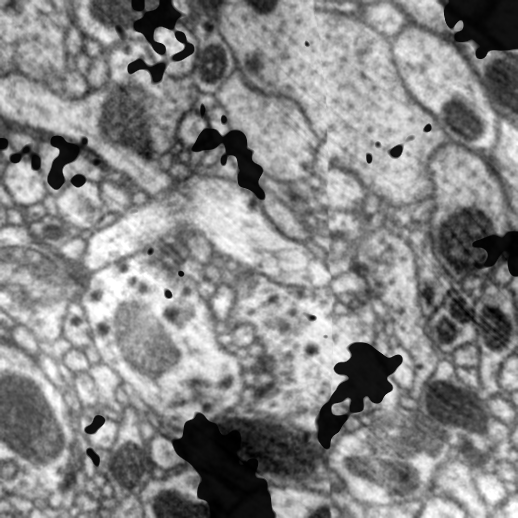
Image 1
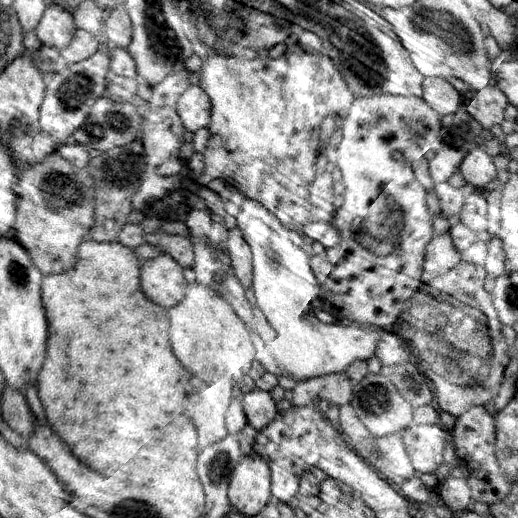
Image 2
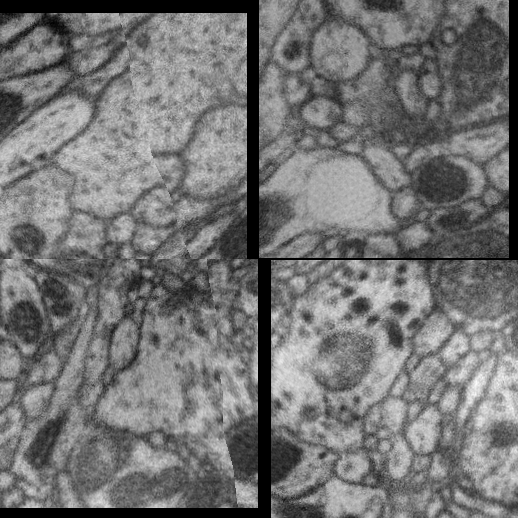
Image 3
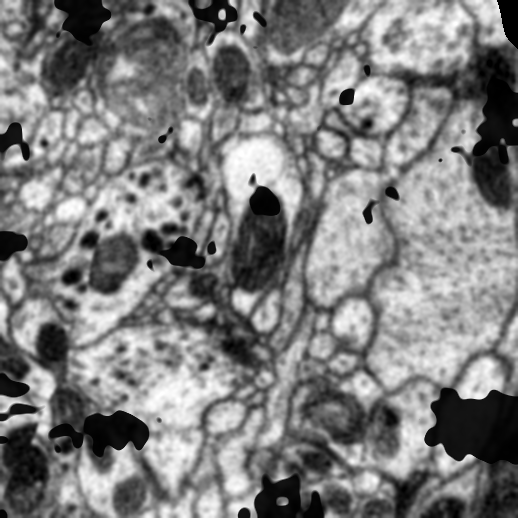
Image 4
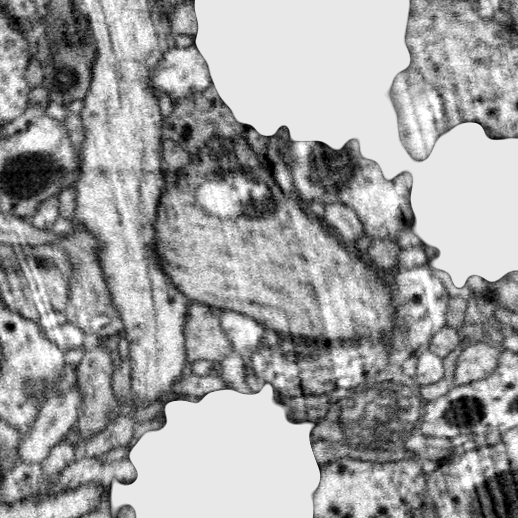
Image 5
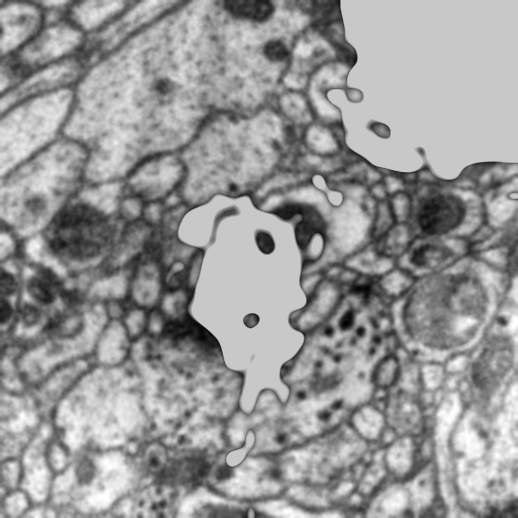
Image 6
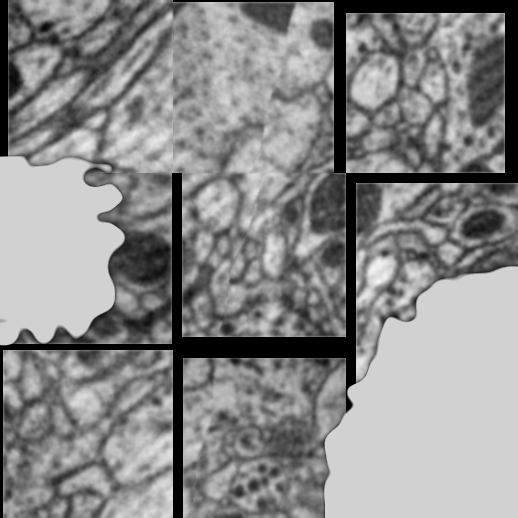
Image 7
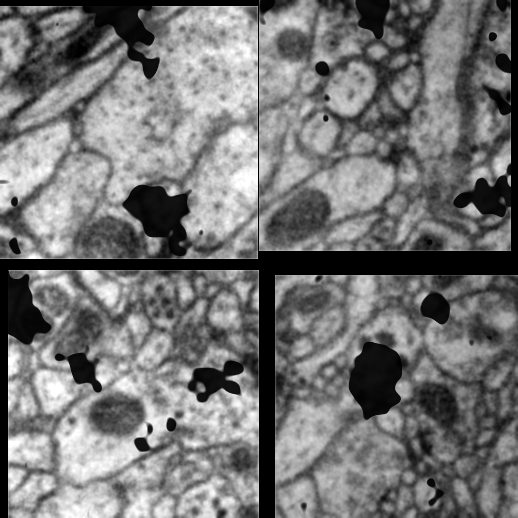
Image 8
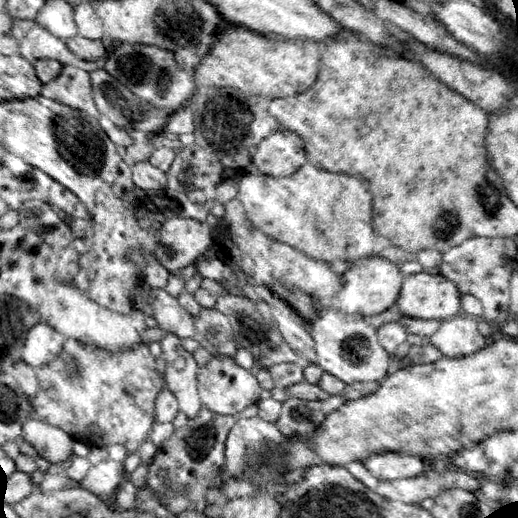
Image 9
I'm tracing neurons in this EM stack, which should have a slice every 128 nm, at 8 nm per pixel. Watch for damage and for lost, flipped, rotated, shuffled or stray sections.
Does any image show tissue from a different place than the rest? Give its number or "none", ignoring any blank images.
5

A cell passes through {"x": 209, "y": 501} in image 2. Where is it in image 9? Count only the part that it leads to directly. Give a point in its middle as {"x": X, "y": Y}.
{"x": 478, "y": 266}

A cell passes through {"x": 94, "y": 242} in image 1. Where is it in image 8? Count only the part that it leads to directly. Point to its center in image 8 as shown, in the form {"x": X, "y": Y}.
{"x": 357, "y": 185}

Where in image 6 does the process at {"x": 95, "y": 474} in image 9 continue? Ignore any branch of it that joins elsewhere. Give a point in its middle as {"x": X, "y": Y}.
{"x": 400, "y": 455}

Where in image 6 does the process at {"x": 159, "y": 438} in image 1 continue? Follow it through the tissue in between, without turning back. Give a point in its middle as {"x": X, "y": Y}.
{"x": 313, "y": 496}

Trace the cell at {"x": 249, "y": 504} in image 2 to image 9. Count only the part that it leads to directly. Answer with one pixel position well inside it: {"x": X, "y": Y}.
{"x": 427, "y": 297}

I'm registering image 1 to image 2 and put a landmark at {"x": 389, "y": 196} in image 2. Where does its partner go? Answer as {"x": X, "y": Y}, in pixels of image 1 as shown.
{"x": 155, "y": 379}

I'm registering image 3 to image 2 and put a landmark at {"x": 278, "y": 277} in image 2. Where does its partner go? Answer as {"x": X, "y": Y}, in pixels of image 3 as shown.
{"x": 268, "y": 214}

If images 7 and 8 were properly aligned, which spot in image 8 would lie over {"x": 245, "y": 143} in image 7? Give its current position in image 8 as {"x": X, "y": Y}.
{"x": 222, "y": 138}

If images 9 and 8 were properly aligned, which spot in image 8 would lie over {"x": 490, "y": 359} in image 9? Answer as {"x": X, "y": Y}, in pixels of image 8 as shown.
{"x": 428, "y": 63}

